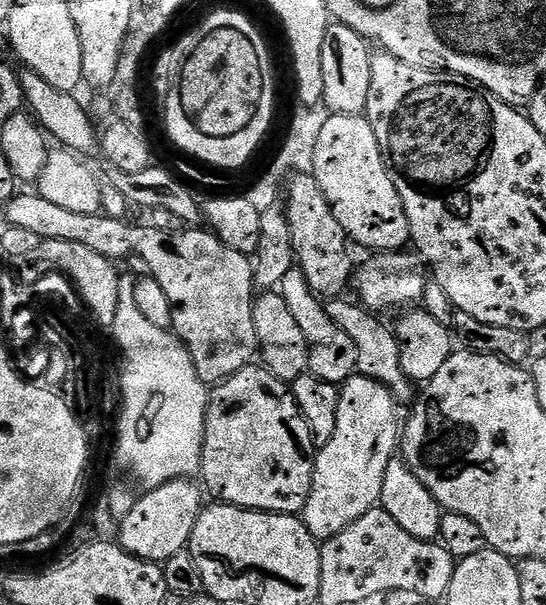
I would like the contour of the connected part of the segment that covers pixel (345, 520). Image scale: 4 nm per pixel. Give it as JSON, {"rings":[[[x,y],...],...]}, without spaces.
{"rings":[[[357,374],[344,381],[338,398],[338,426],[334,426],[330,442],[319,445],[314,457],[316,465],[312,471],[312,485],[302,513],[305,526],[317,542],[334,538],[334,534],[342,534],[346,526],[358,522],[362,514],[379,505],[382,478],[386,478],[386,466],[397,455],[398,441],[402,435],[401,421],[396,421],[396,407],[396,397],[374,378]]]}

